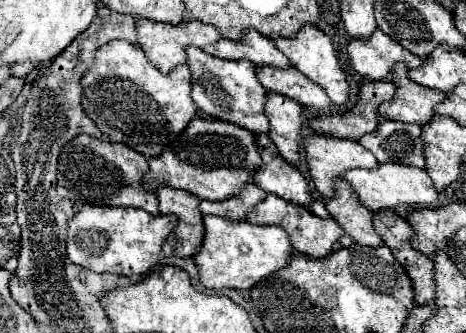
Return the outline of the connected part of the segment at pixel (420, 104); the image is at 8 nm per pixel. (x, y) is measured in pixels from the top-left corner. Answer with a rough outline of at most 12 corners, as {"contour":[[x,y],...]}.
{"contour":[[396,65],[396,95],[380,105],[392,121],[426,125],[434,107],[446,99],[442,91],[408,79]]}

